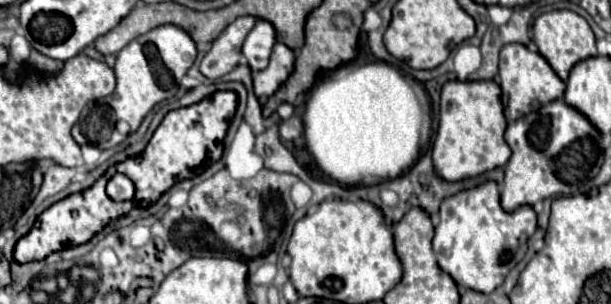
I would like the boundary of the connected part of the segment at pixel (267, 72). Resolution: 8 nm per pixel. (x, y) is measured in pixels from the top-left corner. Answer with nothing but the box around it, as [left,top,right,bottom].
[253,44,295,96]

